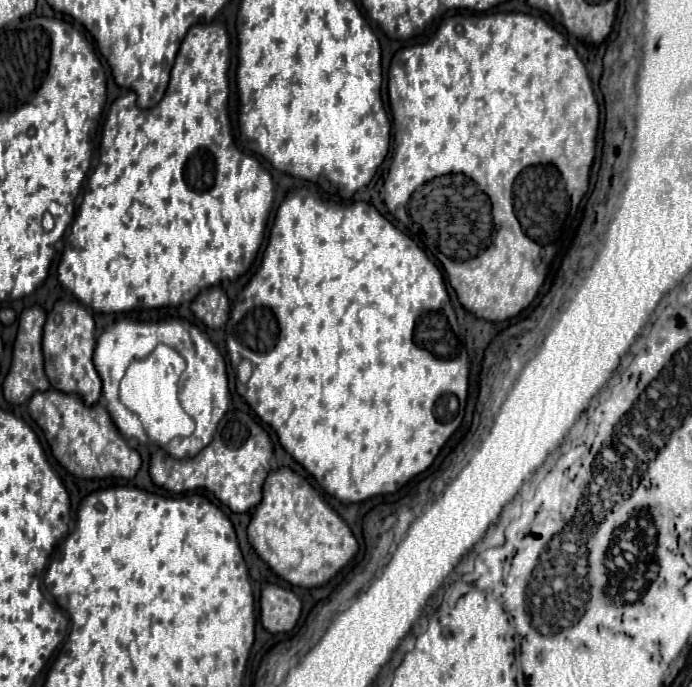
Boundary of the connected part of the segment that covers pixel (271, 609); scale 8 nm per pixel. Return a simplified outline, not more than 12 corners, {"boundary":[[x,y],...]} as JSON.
{"boundary":[[266,585],[260,621],[270,633],[292,631],[300,599]]}

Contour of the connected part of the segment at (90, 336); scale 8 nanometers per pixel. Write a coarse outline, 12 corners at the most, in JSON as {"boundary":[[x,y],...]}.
{"boundary":[[82,303],[50,311],[42,341],[52,389],[88,407],[102,395],[94,319]]}

